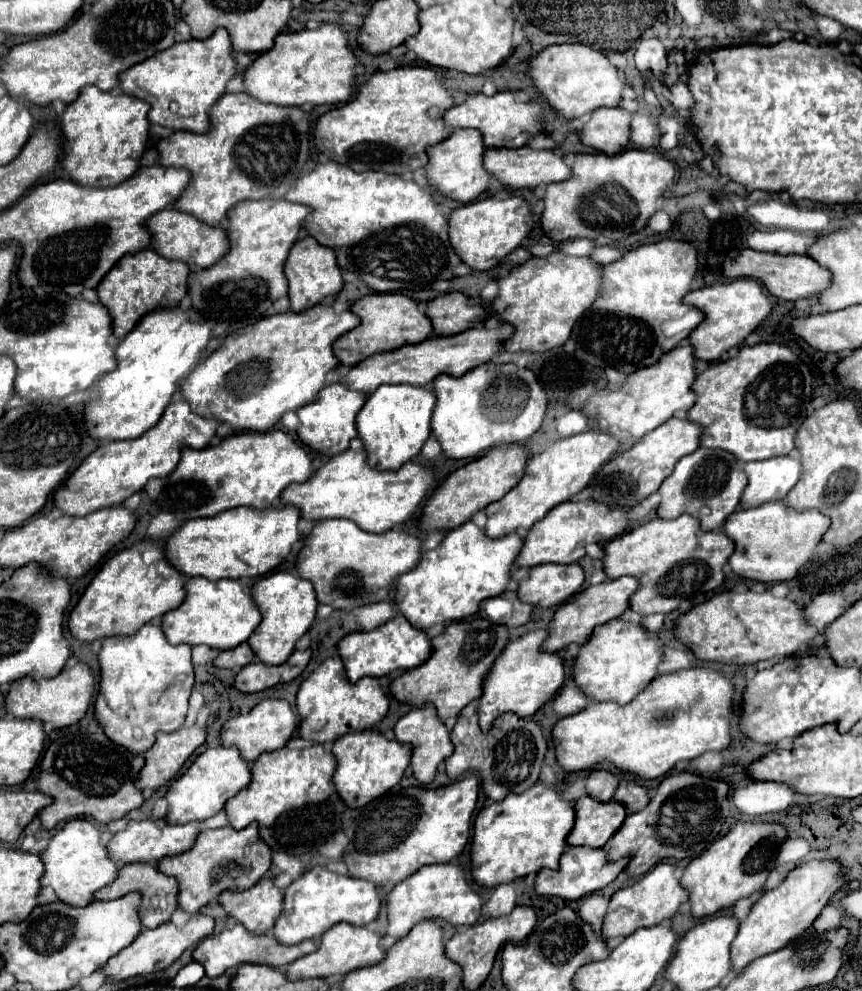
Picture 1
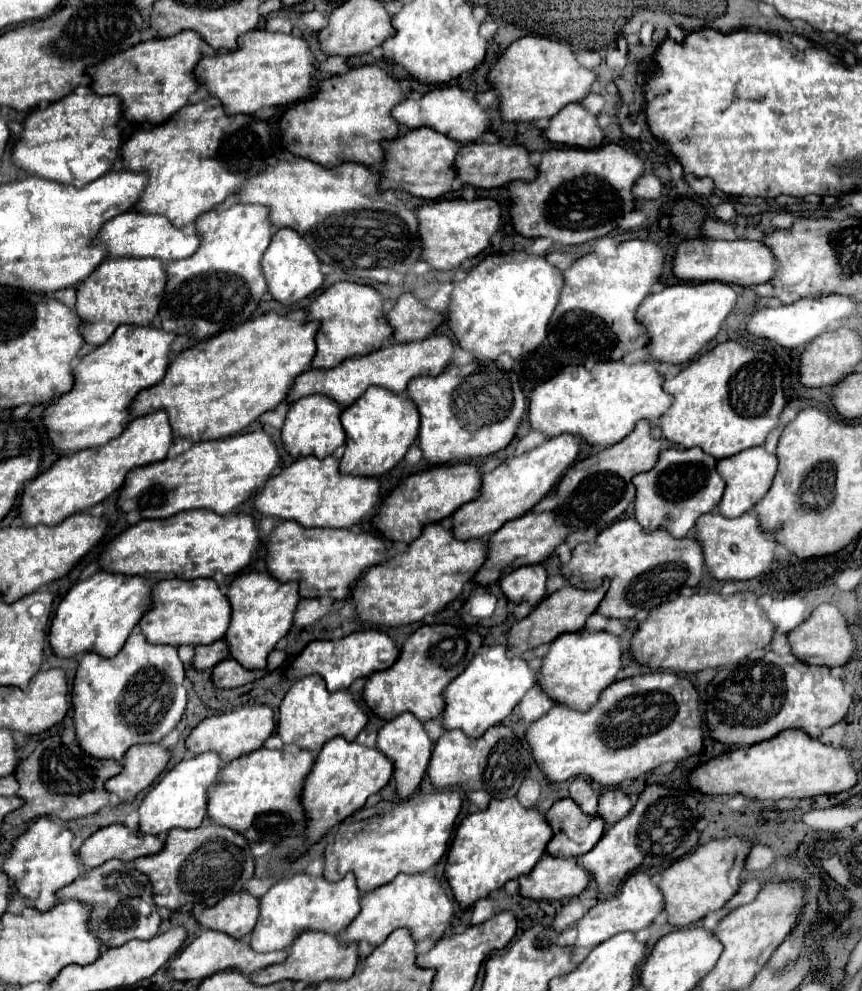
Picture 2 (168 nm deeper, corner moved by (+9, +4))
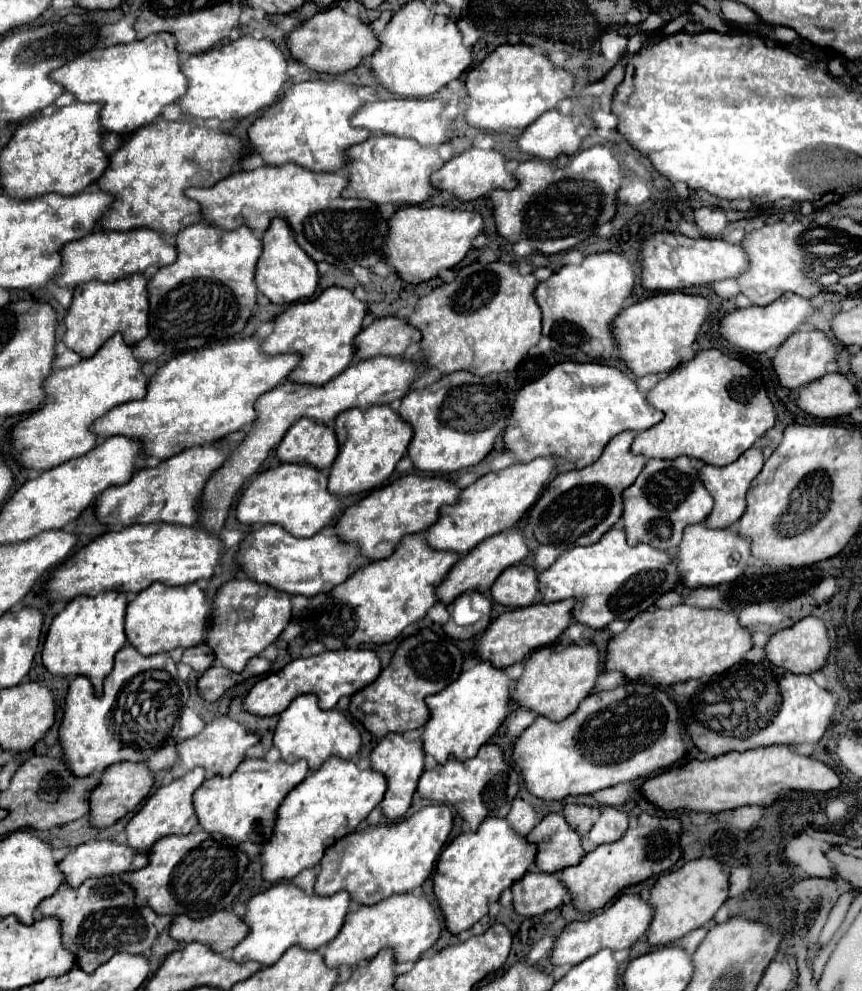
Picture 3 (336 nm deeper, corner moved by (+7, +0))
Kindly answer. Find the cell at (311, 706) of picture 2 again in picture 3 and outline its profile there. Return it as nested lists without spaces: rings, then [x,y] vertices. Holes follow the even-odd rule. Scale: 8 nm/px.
[[[302,694],[280,714],[274,732],[274,746],[280,750],[284,762],[296,762],[304,758],[310,770],[318,770],[332,756],[352,760],[360,750],[360,732],[356,724],[338,710],[320,710],[318,698],[314,694]]]

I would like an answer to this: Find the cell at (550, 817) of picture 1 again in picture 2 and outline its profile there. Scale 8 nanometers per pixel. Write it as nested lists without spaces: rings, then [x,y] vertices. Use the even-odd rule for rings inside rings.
[[[516,796],[508,800],[492,800],[486,810],[468,814],[460,822],[446,858],[446,878],[454,898],[462,906],[470,906],[502,888],[508,880],[528,874],[546,852],[550,838],[552,826],[548,826],[546,816],[536,806],[522,806]]]

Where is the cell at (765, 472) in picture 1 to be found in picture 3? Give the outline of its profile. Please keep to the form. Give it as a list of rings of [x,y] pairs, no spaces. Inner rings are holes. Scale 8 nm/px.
[[[748,448],[738,460],[734,460],[734,464],[728,466],[702,466],[698,472],[698,478],[702,480],[704,488],[710,492],[710,496],[714,496],[714,508],[706,520],[708,528],[728,528],[734,526],[738,522],[738,518],[744,514],[746,508],[746,492],[750,488],[750,482],[760,474],[764,466],[764,458],[762,458],[762,450],[760,448]]]

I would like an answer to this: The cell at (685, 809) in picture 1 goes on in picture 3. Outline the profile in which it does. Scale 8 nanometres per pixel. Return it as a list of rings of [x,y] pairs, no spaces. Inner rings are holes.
[[[640,814],[638,826],[630,828],[620,840],[612,844],[600,844],[594,852],[586,854],[578,866],[564,868],[558,872],[558,880],[566,884],[566,890],[572,896],[572,902],[578,912],[594,912],[612,902],[620,890],[640,884],[642,880],[670,870],[682,856],[680,850],[680,822],[664,814]],[[578,896],[584,896],[584,902],[578,902]]]

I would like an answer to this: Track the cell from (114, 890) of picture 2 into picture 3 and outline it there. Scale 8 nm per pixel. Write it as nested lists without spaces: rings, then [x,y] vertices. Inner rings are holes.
[[[102,876],[90,878],[80,888],[58,888],[58,892],[42,904],[38,904],[38,912],[46,916],[58,918],[62,924],[62,944],[78,956],[78,968],[84,972],[94,972],[100,964],[110,960],[116,952],[134,952],[148,954],[152,942],[156,940],[156,914],[152,910],[132,910],[134,908],[134,892],[120,878]]]

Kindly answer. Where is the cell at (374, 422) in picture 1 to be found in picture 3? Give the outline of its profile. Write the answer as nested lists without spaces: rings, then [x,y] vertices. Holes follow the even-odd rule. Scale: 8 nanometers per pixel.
[[[370,406],[368,410],[346,410],[336,418],[334,432],[340,444],[340,452],[330,468],[328,488],[334,496],[360,494],[372,488],[378,488],[390,478],[398,460],[406,454],[406,448],[412,440],[412,426],[390,410],[388,406]]]

